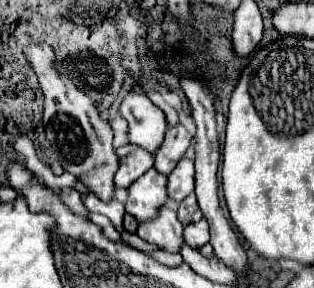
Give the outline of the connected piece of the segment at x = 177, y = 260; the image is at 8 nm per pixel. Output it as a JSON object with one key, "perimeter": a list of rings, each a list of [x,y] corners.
{"perimeter":[[[155,251],[155,253],[151,253],[151,257],[155,257],[159,263],[165,263],[165,265],[181,265],[181,263],[183,263],[183,257],[181,257],[179,253]]]}

